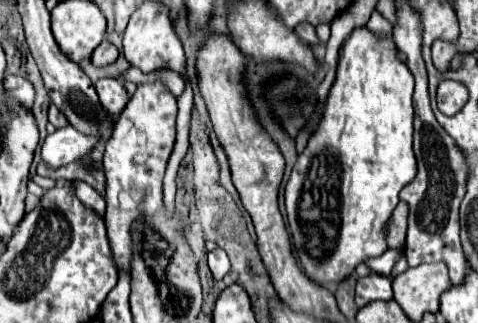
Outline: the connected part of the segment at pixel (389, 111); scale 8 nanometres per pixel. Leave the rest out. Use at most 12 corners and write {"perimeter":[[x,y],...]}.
{"perimeter":[[358,27],[286,183],[320,285],[386,251],[414,77]]}

